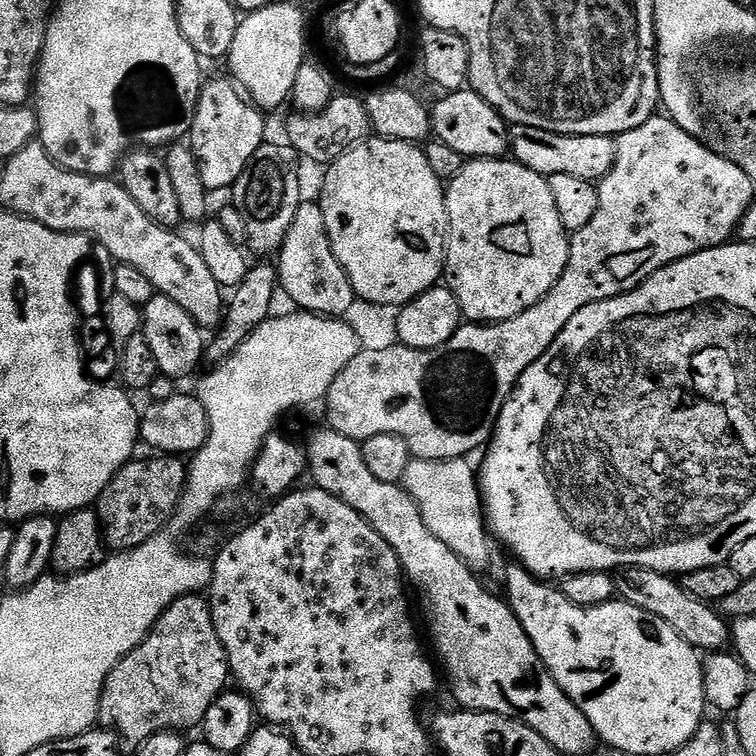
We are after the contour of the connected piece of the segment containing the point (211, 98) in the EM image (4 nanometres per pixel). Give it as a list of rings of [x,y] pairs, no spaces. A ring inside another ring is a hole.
[[[224,76],[209,84],[207,81],[201,87],[192,131],[186,137],[198,162],[198,174],[202,174],[202,186],[206,186],[212,194],[223,188],[224,191],[231,189],[238,182],[242,170],[246,170],[246,162],[250,162],[250,158],[254,158],[256,151],[266,142],[265,113],[248,99],[235,80]]]

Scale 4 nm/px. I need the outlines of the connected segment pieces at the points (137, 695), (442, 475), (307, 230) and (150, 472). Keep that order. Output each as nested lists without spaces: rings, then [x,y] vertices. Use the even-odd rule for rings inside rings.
[[[200,594],[183,596],[161,614],[148,637],[114,666],[100,695],[98,720],[131,746],[159,732],[184,734],[187,728],[203,725],[206,710],[225,691],[224,683],[229,680],[226,650],[214,630],[207,599]]]
[[[468,458],[459,460],[418,460],[412,459],[406,466],[402,487],[409,498],[418,506],[422,522],[473,572],[484,574],[492,560],[492,548],[488,545],[490,534],[482,513],[482,501],[478,489],[478,472]]]
[[[302,202],[294,214],[294,222],[290,222],[290,230],[284,239],[284,245],[278,253],[278,284],[284,292],[293,300],[297,309],[305,312],[315,312],[317,316],[330,316],[344,318],[349,314],[352,303],[357,303],[356,291],[350,286],[338,258],[334,258],[334,250],[330,246],[330,238],[326,234],[326,218],[322,214],[319,203]]]
[[[167,454],[149,457],[149,460],[133,458],[124,464],[94,505],[96,517],[100,520],[100,533],[113,553],[129,552],[165,531],[180,505],[186,479],[185,461]]]

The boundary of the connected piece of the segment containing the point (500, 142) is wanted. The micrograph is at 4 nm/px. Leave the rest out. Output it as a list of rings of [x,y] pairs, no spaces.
[[[471,90],[449,92],[431,105],[432,132],[435,139],[446,142],[446,146],[458,150],[466,158],[500,158],[509,151],[509,125],[503,116]]]

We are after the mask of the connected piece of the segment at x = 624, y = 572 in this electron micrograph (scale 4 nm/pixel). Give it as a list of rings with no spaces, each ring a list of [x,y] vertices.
[[[621,568],[612,576],[616,587],[616,596],[630,606],[638,606],[651,616],[657,616],[678,638],[682,638],[690,647],[704,654],[719,652],[725,647],[730,636],[730,624],[713,605],[686,594],[686,590],[671,575],[655,572],[649,568]]]

